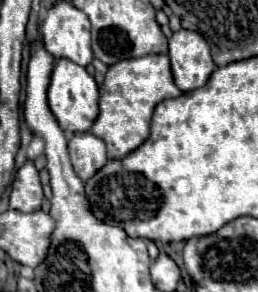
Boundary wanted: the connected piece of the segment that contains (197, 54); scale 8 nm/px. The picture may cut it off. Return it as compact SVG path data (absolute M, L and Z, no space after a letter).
M180 29L170 37L168 43L168 57L176 87L180 91L192 91L206 85L216 65L210 57L210 47L204 41L204 37L196 31Z

